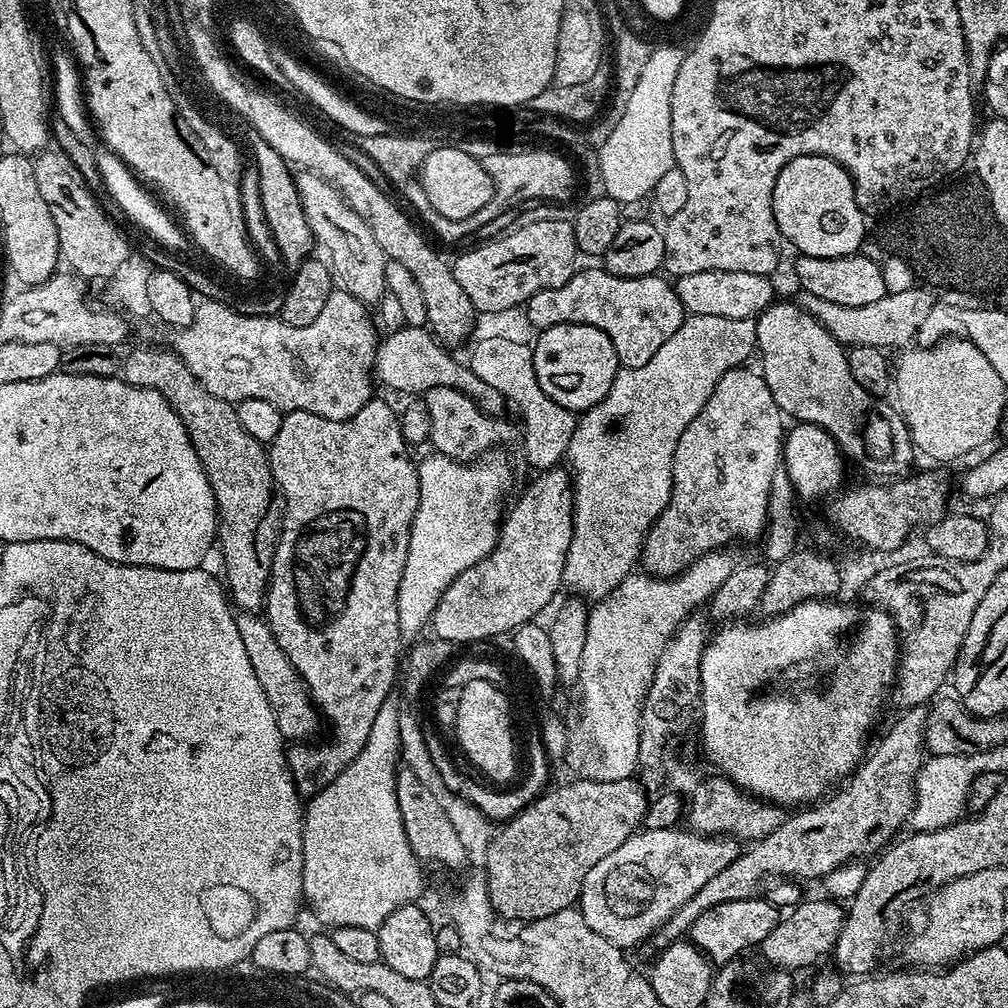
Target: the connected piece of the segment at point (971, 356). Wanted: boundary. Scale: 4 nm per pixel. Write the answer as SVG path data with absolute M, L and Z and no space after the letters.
M943 339L932 347L912 346L905 352L908 353L901 358L900 365L897 366L896 364L894 368L894 392L896 390L896 396L900 399L898 411L908 425L908 433L912 435L912 442L917 453L925 452L932 460L956 460L959 456L964 456L967 452L972 452L975 448L982 447L992 435L995 437L999 433L1000 422L1006 416L1006 412L1004 412L1004 393L1006 393L1006 387L1002 382L1002 378L998 376L997 370L994 370L990 362L980 360L980 352L970 340Z

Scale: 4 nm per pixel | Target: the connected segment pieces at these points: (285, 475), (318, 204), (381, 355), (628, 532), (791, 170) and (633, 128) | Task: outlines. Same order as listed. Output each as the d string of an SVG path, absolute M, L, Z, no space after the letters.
M373 398L354 414L345 420L331 420L322 418L318 414L309 412L287 413L282 422L282 430L278 430L278 435L272 439L272 443L267 445L268 465L272 471L272 476L276 479L276 487L284 498L284 527L280 529L280 540L276 544L276 553L272 556L272 578L268 585L266 599L262 609L263 615L268 621L270 630L274 638L278 638L278 646L286 653L286 658L298 670L298 674L304 679L304 684L308 688L308 695L312 698L312 703L316 705L321 717L333 724L332 740L336 744L320 744L317 748L308 748L307 743L296 742L287 749L288 765L292 771L292 777L296 783L296 788L300 791L301 797L311 798L317 792L322 791L366 746L366 738L370 738L370 726L374 726L374 717L378 710L389 701L388 694L393 693L394 684L398 678L398 663L402 656L400 652L400 640L402 633L398 622L398 608L396 598L398 596L398 586L402 582L402 570L406 566L406 554L410 546L410 534L412 533L412 523L414 514L418 510L420 501L420 469L417 461L412 461L410 445L404 440L400 429L400 417L397 409L392 409L384 400Z
M305 170L297 171L295 177L315 243L319 247L321 244L328 251L326 260L331 267L335 283L363 304L379 305L381 297L386 294L384 279L389 259L370 239L367 219L359 216L348 205L332 181L324 179L316 172Z
M405 326L398 329L396 332L389 332L379 341L376 350L376 367L374 376L377 381L380 380L388 388L393 388L396 392L414 392L410 394L423 394L430 391L432 388L453 388L458 390L464 396L469 396L478 407L481 408L488 416L497 418L505 415L504 406L506 407L506 399L498 390L486 385L482 380L471 372L469 365L462 362L459 364L454 357L448 356L449 352L431 331L424 326Z
M689 315L682 326L658 346L646 366L621 367L606 398L577 419L566 455L572 478L572 537L564 567L564 584L576 588L577 597L588 602L601 601L637 567L644 535L670 502L674 450L678 438L682 438L682 430L686 430L698 410L706 406L714 386L718 386L718 378L732 368L741 367L755 348L755 319Z
M799 156L785 166L778 174L772 209L776 219L776 227L780 229L781 237L789 240L797 249L797 253L818 258L838 258L839 256L854 256L861 251L860 243L864 240L864 220L866 214L858 206L856 191L852 185L852 177L838 162L825 156Z
M672 44L665 48L653 47L650 62L646 62L642 78L638 78L638 86L634 86L630 102L626 102L626 114L618 118L618 126L610 130L610 138L606 138L606 142L598 149L600 180L604 183L603 195L620 204L644 200L651 193L654 182L658 182L658 178L662 178L662 174L674 166L670 98L684 54L683 47L675 48Z

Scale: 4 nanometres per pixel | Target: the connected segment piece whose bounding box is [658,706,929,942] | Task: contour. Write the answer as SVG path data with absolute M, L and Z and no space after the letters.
M924 706L901 711L899 713L901 716L897 718L892 729L881 738L880 745L873 752L871 749L847 777L843 785L845 788L841 792L833 791L827 798L805 807L803 809L805 812L800 812L797 816L789 815L782 826L773 833L749 843L741 851L740 856L734 858L730 866L726 866L726 870L714 874L714 878L710 878L710 882L706 882L706 886L702 886L698 894L694 894L688 902L682 902L682 906L678 906L673 916L665 924L660 925L658 936L661 936L661 941L671 942L681 939L688 933L690 926L694 926L694 918L698 918L698 914L706 914L710 906L718 906L722 902L738 898L750 898L759 889L756 887L759 886L760 880L766 879L767 876L795 878L800 882L816 879L819 881L829 876L838 866L853 863L857 858L864 858L860 856L875 857L897 835L895 832L899 830L900 823L904 824L909 819L916 796L916 776L926 760L924 728L928 725L928 713L929 709Z

